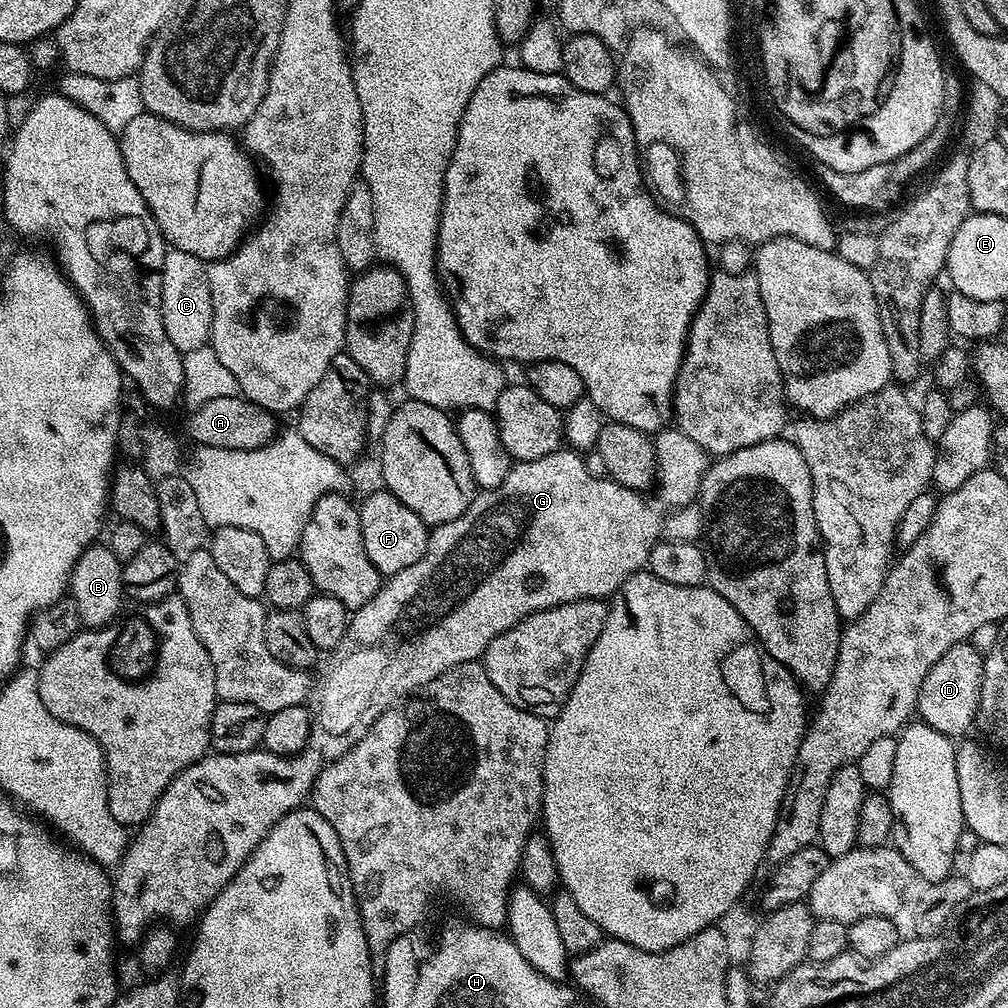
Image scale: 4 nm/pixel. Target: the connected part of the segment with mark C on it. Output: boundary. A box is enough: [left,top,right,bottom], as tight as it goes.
[162,248,212,354]

